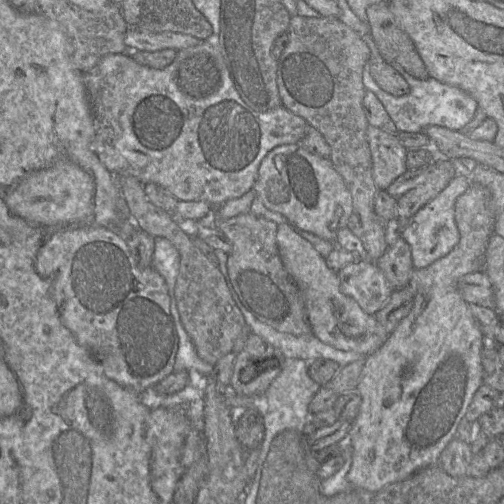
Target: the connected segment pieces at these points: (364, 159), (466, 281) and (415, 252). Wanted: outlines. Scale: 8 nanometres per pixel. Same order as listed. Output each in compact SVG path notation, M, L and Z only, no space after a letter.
M292 16L289 42L278 60L277 86L282 105L293 114L304 119L317 129L329 145L330 160L343 178L352 197L352 213L347 228L360 239L367 252L368 261L375 263L386 251L386 229L374 212L374 200L378 192L372 176L372 159L366 130L369 126L363 110L363 99L367 89L363 84L363 70L371 58L371 50L364 39L338 17Z
M484 271L472 272L458 280L458 291L468 304L495 309L495 295L489 277Z
M457 174L433 200L423 206L401 229L402 237L411 248L412 263L415 269L429 266L449 254L458 244L460 234L455 222L455 202L471 186L470 176Z

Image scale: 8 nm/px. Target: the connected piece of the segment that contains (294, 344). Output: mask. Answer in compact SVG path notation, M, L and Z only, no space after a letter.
M214 250L214 254L217 258L217 267L220 270L221 274L224 277L226 286L228 288L228 291L237 306L237 308L240 310L242 316L244 317L246 326L251 330L252 333L258 335L268 343L270 343L272 346L274 346L276 349L278 349L286 358L297 358L305 361L313 361L317 358L325 358L330 359L338 363L340 367L344 367L347 364L354 362L356 360L359 360L362 356L361 354L353 351L344 351L337 348L334 348L333 346L330 346L328 344L325 344L321 340L319 340L317 337L315 337L313 334L305 334L305 335L299 335L295 336L292 334L279 332L272 328L271 326L260 322L257 320L240 302L237 294L235 293L232 284L230 282L228 272L227 272L227 257L228 255L224 253L222 250Z

